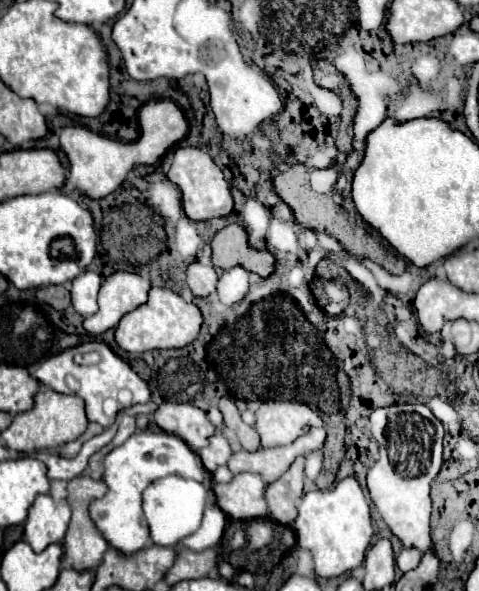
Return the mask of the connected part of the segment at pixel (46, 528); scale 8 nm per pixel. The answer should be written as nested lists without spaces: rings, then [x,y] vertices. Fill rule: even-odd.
[[[40,495],[28,511],[24,539],[36,553],[40,553],[52,543],[62,543],[68,521],[70,507],[66,501],[54,501],[50,495]]]

